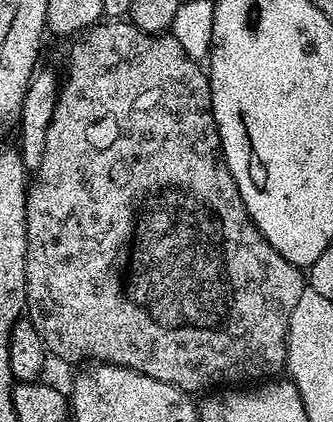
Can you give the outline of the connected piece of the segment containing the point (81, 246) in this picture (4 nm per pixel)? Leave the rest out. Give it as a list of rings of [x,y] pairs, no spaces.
[[[100,22],[86,29],[85,34],[80,35],[75,42],[76,44],[71,48],[71,61],[67,64],[67,80],[65,76],[59,90],[59,101],[53,110],[53,122],[49,122],[49,138],[45,138],[44,157],[41,158],[38,168],[34,169],[33,179],[27,189],[26,319],[31,320],[33,326],[37,326],[37,334],[41,334],[43,347],[54,359],[56,356],[59,360],[87,360],[83,362],[102,362],[104,364],[116,364],[122,368],[132,368],[149,378],[169,382],[188,394],[203,391],[206,393],[208,390],[215,390],[220,386],[243,386],[248,382],[263,382],[268,378],[278,377],[284,371],[287,363],[289,318],[293,318],[293,306],[297,306],[297,298],[301,298],[303,293],[305,276],[296,264],[281,258],[281,254],[277,254],[277,250],[273,250],[273,246],[269,246],[269,242],[263,237],[261,230],[257,230],[257,226],[251,221],[249,210],[245,210],[245,202],[241,202],[237,182],[233,178],[233,174],[229,174],[229,166],[223,161],[223,147],[219,141],[219,131],[215,125],[215,115],[211,109],[211,82],[208,73],[204,69],[203,72],[199,69],[202,68],[200,61],[195,60],[189,54],[185,54],[185,50],[181,50],[181,42],[177,42],[175,36],[143,32],[136,24],[130,22]]]

